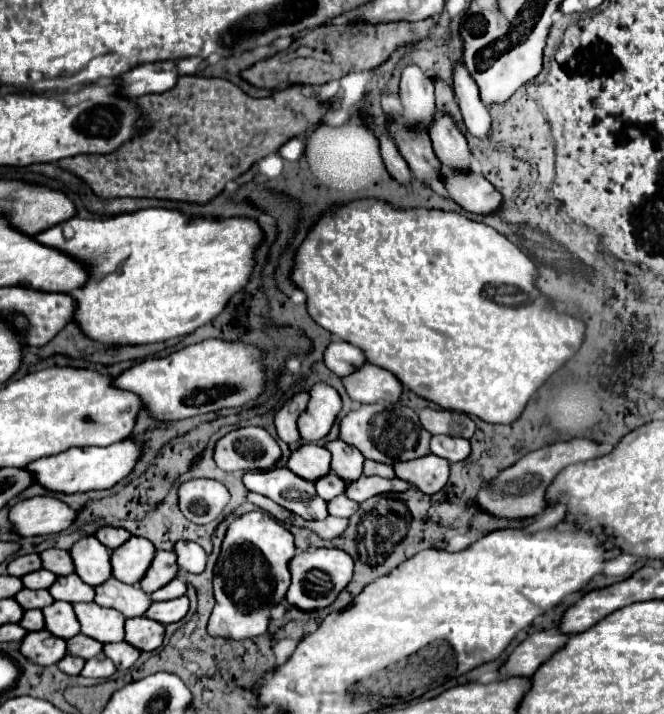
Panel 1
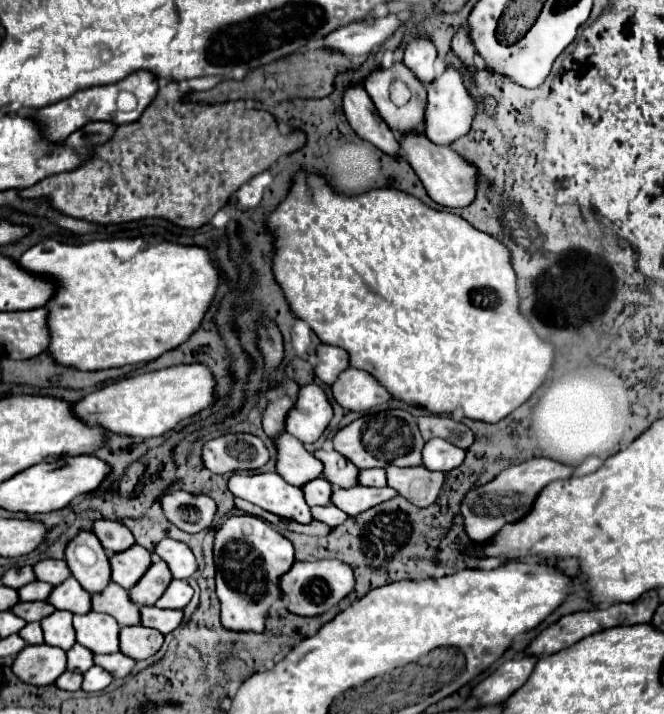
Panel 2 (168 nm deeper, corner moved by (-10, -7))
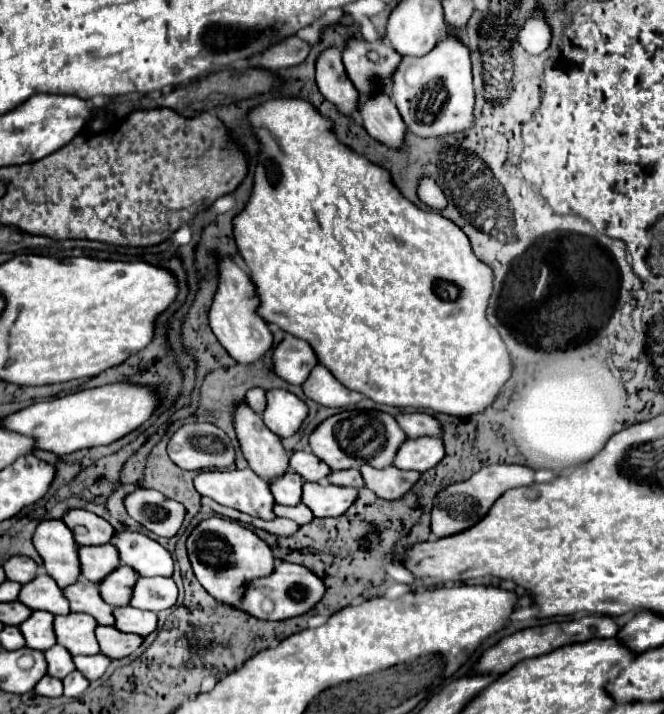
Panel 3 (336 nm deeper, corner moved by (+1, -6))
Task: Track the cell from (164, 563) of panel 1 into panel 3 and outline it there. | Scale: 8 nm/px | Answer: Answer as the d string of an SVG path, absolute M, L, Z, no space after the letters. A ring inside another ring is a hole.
M119 566L115 572L111 572L101 584L101 596L111 606L127 606L133 596L133 586L139 580L139 572L129 566Z

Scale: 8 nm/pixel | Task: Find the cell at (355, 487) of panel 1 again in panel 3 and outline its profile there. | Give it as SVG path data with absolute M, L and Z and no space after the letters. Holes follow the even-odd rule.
M317 482L303 484L303 504L309 506L317 518L345 514L349 506L357 500L357 496L359 490L355 488L317 484Z

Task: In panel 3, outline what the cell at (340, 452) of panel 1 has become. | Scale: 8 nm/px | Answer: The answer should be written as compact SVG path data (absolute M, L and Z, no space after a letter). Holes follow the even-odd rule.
M293 452L289 466L303 476L305 482L323 482L331 474L331 468L323 460L317 460L313 452Z

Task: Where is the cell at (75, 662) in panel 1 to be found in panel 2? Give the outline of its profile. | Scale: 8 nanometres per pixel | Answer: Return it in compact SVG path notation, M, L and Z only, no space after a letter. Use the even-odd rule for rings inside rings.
M66 671L66 673L62 673L62 675L54 681L54 685L56 685L58 689L64 689L64 691L78 691L80 685L82 685L82 675L80 675L80 673L70 673L70 671Z

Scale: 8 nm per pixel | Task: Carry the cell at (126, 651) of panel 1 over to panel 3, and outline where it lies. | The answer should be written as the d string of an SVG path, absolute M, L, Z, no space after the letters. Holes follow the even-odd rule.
M95 654L95 656L73 656L73 662L77 666L79 672L83 672L83 676L87 680L97 680L105 674L107 666L111 664L111 660L105 654Z

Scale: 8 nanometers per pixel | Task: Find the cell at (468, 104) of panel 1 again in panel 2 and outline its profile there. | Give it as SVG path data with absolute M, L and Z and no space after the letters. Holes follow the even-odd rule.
M462 25L462 27L458 29L458 33L452 37L452 51L462 59L462 63L464 63L468 69L474 69L476 49L474 49L474 45L472 45L472 39L468 37L466 25Z

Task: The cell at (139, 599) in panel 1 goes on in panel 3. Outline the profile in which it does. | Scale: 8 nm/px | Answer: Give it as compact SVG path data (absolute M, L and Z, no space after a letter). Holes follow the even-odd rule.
M77 582L71 584L69 588L63 590L69 604L71 604L71 612L85 612L91 614L101 626L113 626L115 624L115 616L113 616L113 606L109 606L99 592L97 584L85 584L85 582Z

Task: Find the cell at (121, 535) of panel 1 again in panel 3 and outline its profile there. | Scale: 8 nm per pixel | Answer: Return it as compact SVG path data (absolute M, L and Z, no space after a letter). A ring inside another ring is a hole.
M69 510L63 520L71 528L79 546L107 544L115 536L115 528L107 520L87 510Z

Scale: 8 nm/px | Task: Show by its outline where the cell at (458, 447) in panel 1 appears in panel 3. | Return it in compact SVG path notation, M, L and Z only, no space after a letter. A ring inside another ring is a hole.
M421 436L417 440L405 440L401 446L401 452L397 452L395 466L401 470L417 470L417 472L427 472L435 468L445 456L443 440Z

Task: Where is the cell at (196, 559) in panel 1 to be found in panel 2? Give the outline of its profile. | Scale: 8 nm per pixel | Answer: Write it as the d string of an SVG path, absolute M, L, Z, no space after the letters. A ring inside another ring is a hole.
M162 539L154 545L154 553L168 565L174 579L188 579L196 573L196 559L192 551L174 539Z

